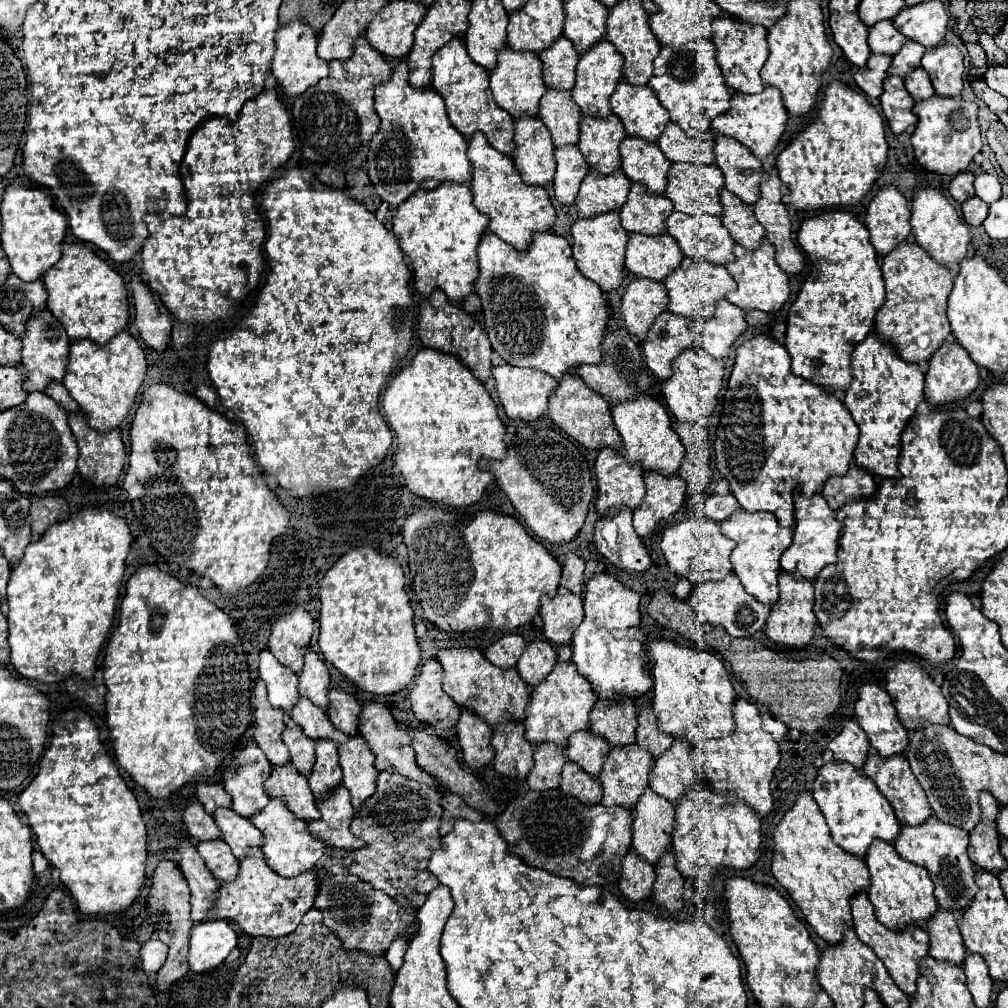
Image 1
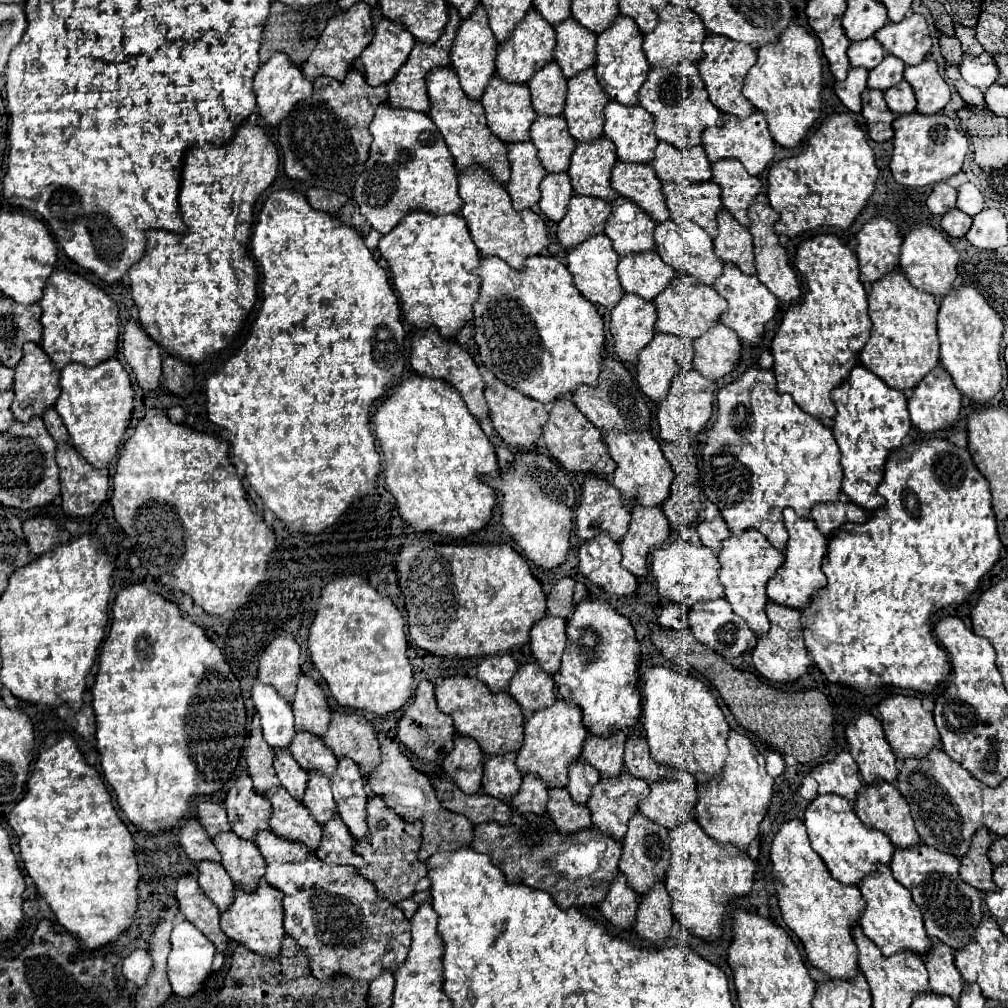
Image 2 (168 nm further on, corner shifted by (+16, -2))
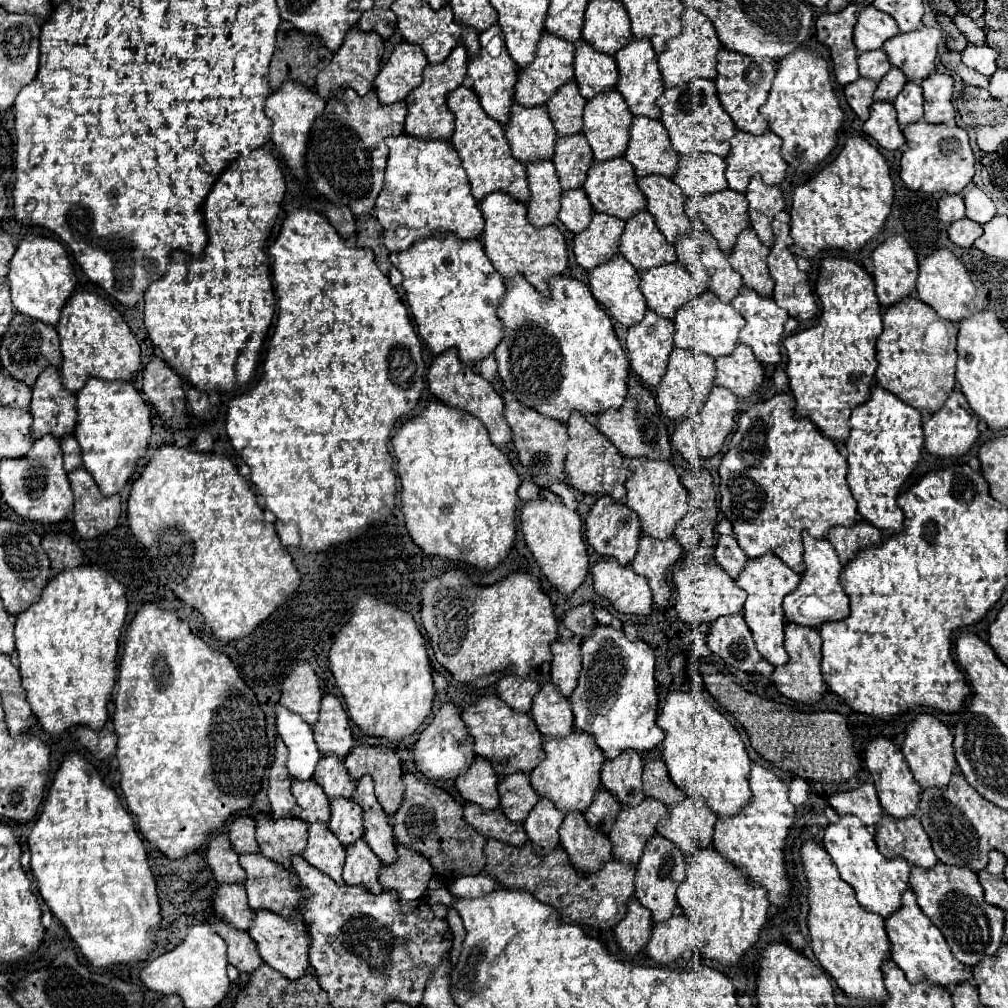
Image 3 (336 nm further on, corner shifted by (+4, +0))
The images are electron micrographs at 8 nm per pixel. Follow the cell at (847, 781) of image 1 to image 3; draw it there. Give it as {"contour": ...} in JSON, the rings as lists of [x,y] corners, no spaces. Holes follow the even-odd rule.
{"contour":[[[844,813],[838,815],[836,823],[826,825],[824,849],[832,857],[832,863],[836,865],[840,877],[854,887],[862,907],[882,917],[888,917],[902,905],[900,895],[908,887],[908,873],[910,873],[908,861],[904,861],[904,857],[890,857],[890,859],[884,857],[876,847],[874,835],[868,831],[864,823],[860,823],[856,815]]]}

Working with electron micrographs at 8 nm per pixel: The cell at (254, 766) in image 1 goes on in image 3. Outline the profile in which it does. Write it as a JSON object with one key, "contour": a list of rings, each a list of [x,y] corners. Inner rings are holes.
{"contour":[[[270,813],[260,815],[256,821],[256,841],[260,853],[272,861],[280,861],[284,867],[290,867],[290,857],[302,853],[308,831],[306,823],[298,817],[280,817],[274,819]]]}

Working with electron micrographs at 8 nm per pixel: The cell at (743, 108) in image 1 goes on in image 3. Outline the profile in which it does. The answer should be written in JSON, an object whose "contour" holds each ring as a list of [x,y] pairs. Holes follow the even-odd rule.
{"contour":[[[736,129],[734,137],[730,137],[730,153],[726,157],[726,179],[728,179],[728,187],[734,189],[734,191],[746,191],[748,183],[750,183],[750,177],[754,173],[760,173],[762,175],[762,181],[766,185],[778,185],[784,175],[786,175],[786,161],[780,157],[780,147],[782,147],[782,141],[776,133],[772,131],[766,131],[764,135],[752,135],[752,133],[746,133],[746,131],[740,131]]]}

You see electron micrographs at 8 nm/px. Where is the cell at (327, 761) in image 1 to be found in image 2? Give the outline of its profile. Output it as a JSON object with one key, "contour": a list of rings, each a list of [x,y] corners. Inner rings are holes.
{"contour":[[[310,771],[310,781],[302,803],[310,809],[310,813],[320,825],[326,825],[338,813],[330,791],[330,779],[320,775],[318,771]]]}

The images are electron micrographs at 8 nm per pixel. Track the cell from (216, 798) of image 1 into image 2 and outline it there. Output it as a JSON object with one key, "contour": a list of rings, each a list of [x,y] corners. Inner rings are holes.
{"contour":[[[200,801],[198,803],[198,821],[210,837],[214,837],[216,833],[222,833],[222,831],[230,831],[226,809],[220,803]]]}

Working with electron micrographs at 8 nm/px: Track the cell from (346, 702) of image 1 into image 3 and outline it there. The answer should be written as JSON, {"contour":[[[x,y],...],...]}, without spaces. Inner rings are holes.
{"contour":[[[354,745],[344,761],[352,779],[360,779],[362,775],[372,775],[378,803],[386,813],[394,813],[400,807],[404,785],[402,785],[402,767],[396,751],[392,747],[376,745]]]}

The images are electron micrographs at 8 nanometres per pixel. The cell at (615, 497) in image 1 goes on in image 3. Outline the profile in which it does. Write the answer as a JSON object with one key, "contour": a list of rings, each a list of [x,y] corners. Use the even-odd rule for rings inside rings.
{"contour":[[[600,497],[592,505],[588,517],[586,517],[586,539],[596,549],[598,555],[610,555],[616,557],[622,565],[628,565],[632,557],[638,551],[638,537],[642,535],[640,519],[628,505],[614,501],[612,497]]]}

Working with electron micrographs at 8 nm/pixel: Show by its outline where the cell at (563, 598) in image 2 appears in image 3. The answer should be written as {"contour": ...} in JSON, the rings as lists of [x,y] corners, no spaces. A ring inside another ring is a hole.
{"contour":[[[590,601],[582,603],[582,605],[576,605],[576,607],[570,607],[562,619],[564,627],[570,629],[574,633],[576,639],[584,639],[590,635],[592,627],[596,625],[596,619],[592,617],[592,609],[594,605]]]}

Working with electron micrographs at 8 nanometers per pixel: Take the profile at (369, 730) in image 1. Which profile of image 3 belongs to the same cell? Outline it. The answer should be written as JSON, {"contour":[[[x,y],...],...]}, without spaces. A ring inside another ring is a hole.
{"contour":[[[404,773],[404,801],[394,815],[394,837],[398,843],[416,849],[430,857],[434,873],[444,881],[454,881],[460,875],[478,875],[484,871],[486,837],[462,819],[462,807],[452,795],[440,787],[420,781],[414,773]],[[458,873],[458,875],[450,875]]]}

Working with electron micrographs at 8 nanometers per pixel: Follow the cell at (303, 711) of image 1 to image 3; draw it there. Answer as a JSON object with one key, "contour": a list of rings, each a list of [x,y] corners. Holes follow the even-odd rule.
{"contour":[[[322,755],[314,779],[324,787],[324,793],[328,797],[346,797],[350,799],[354,793],[354,779],[348,775],[344,763],[336,759],[334,755]]]}

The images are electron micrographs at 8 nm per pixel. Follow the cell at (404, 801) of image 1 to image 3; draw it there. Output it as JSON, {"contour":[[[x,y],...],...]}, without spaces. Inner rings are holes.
{"contour":[[[396,843],[396,853],[398,859],[394,863],[382,865],[380,885],[384,889],[394,889],[400,901],[420,899],[426,891],[430,877],[434,875],[428,857],[402,843]]]}

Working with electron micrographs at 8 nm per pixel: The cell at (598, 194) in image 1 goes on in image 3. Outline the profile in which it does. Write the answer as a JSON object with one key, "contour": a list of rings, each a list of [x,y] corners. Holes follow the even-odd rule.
{"contour":[[[594,211],[590,225],[574,237],[574,253],[578,265],[590,271],[592,267],[618,253],[624,225],[626,223],[614,215]]]}

